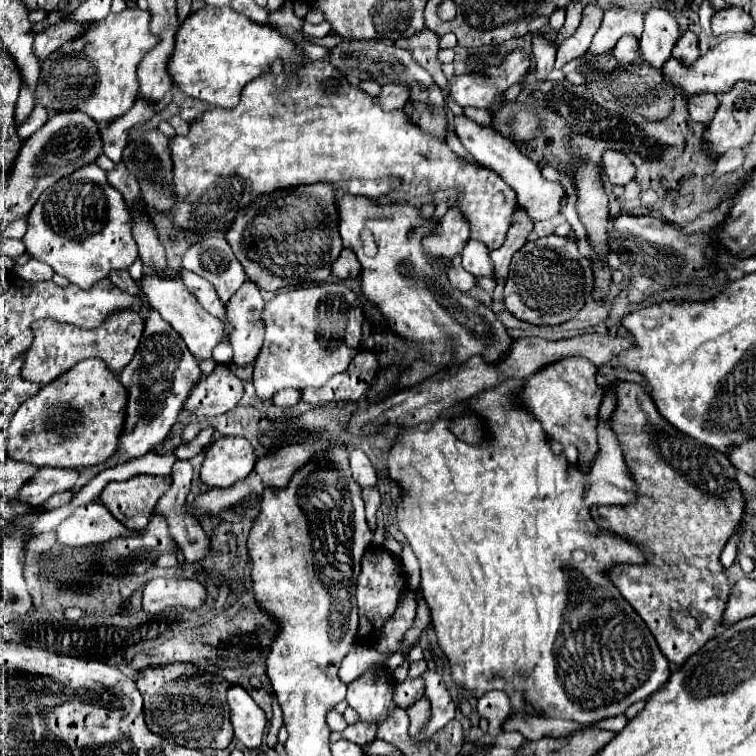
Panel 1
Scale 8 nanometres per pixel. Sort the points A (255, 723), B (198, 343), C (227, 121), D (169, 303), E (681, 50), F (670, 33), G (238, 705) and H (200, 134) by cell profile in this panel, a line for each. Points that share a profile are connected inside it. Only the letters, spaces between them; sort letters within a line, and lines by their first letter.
A G
B D
C H
E
F

